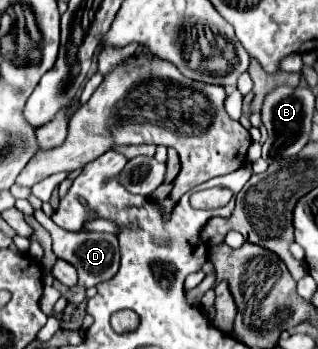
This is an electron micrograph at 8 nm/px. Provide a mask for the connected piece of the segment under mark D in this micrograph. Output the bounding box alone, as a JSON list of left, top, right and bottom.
[34,209,120,287]

